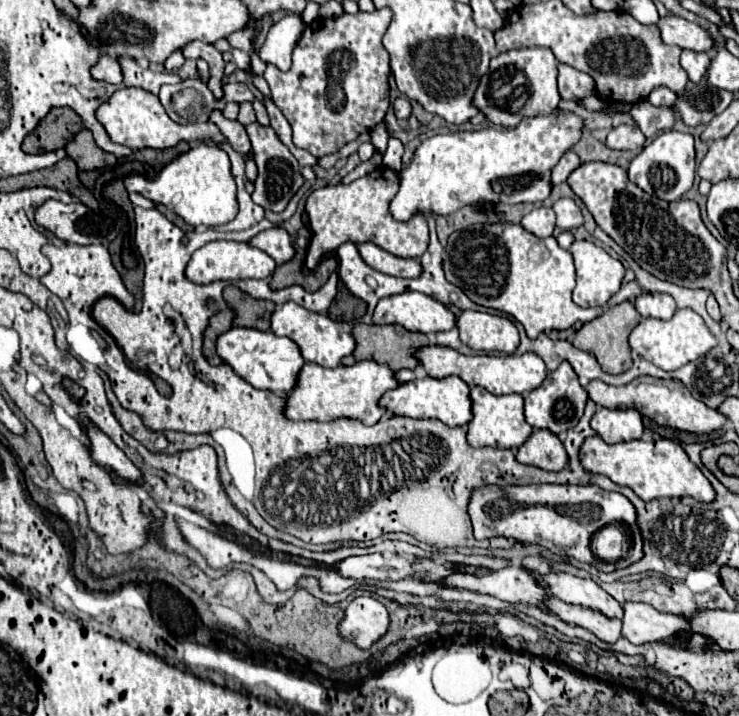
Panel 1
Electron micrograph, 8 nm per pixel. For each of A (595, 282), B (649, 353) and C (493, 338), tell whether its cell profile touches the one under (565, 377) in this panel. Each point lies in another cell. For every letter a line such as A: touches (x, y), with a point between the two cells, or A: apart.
A: apart
B: apart
C: apart

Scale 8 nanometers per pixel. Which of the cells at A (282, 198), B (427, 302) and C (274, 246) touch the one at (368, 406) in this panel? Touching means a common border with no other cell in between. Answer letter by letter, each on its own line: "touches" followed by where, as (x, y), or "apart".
A: apart
B: apart
C: apart

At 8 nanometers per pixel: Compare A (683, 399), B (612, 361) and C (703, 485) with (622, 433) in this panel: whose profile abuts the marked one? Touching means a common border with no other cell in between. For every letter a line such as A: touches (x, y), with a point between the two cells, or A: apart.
A: touches (622, 408)
B: apart
C: touches (615, 442)

